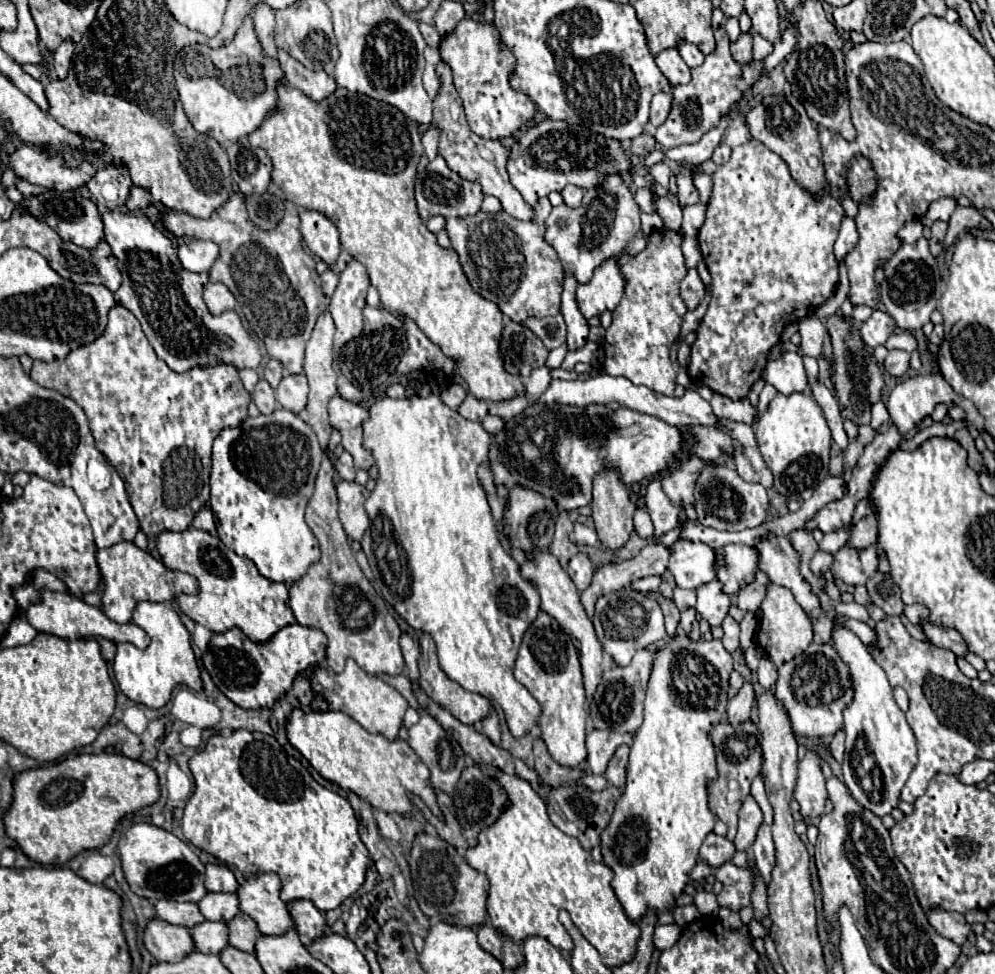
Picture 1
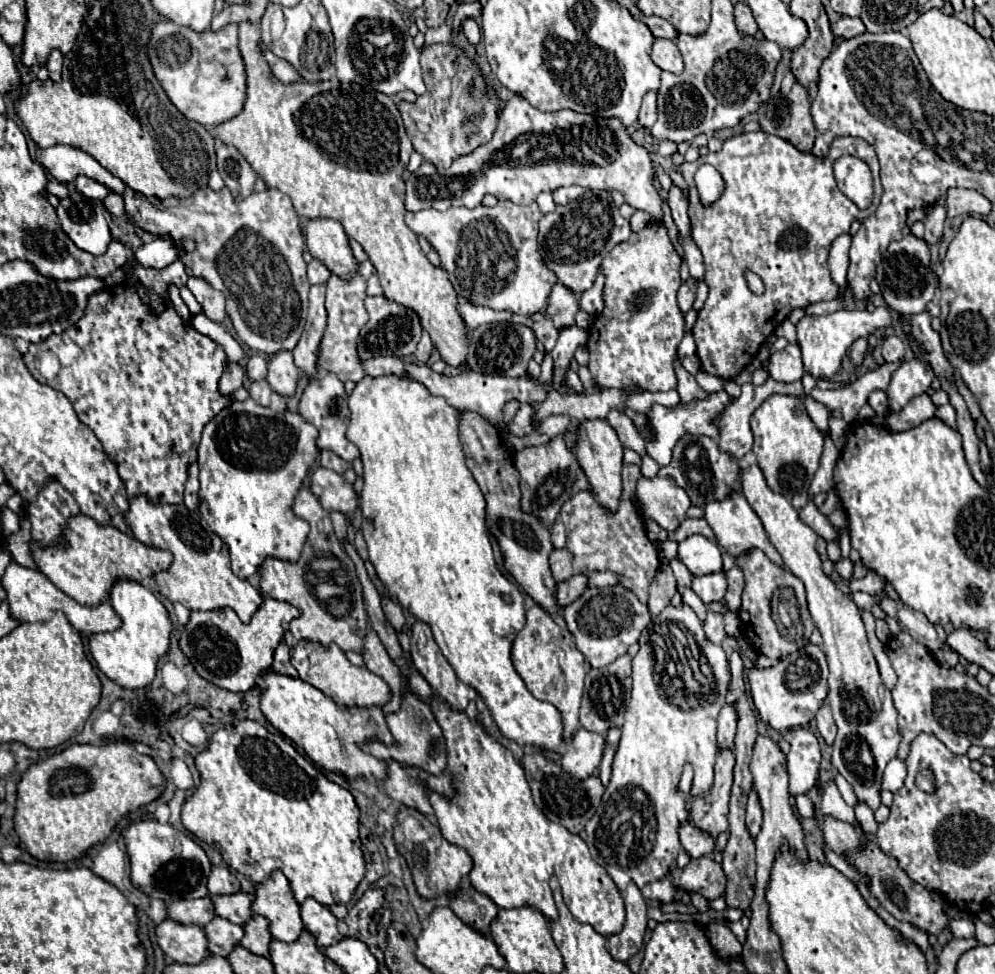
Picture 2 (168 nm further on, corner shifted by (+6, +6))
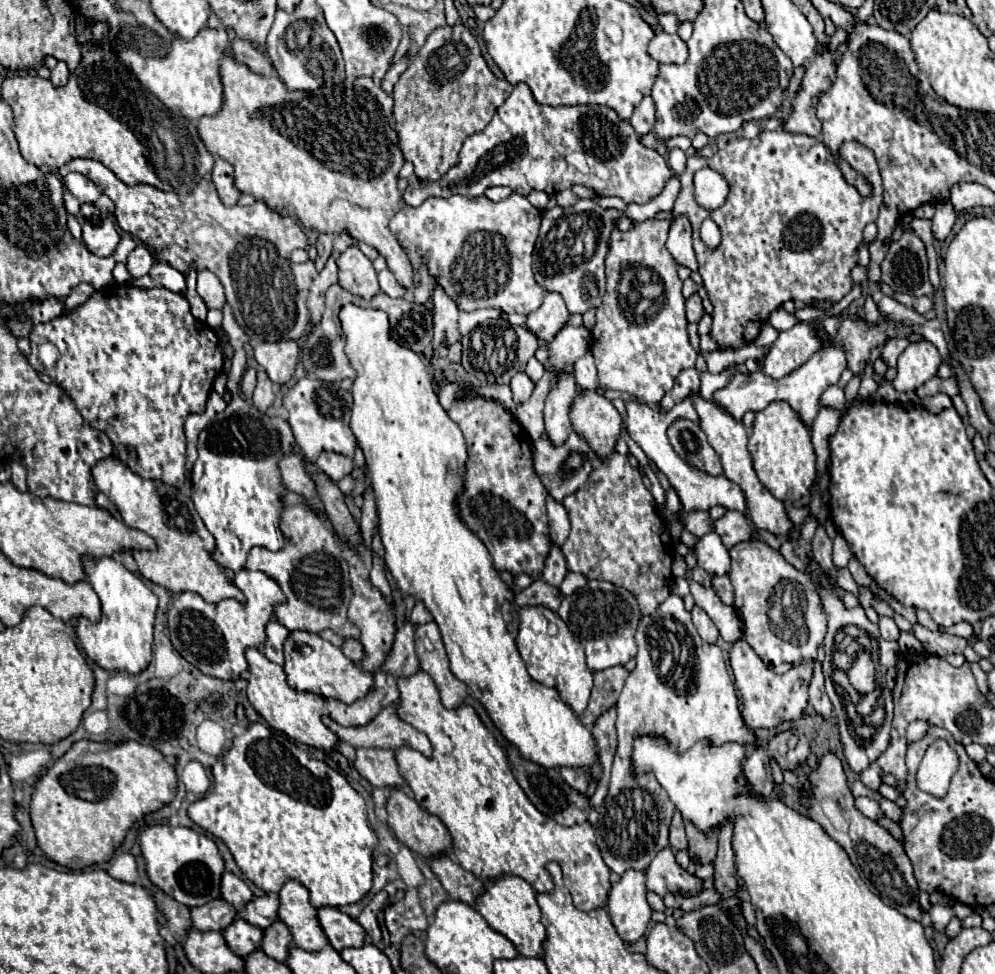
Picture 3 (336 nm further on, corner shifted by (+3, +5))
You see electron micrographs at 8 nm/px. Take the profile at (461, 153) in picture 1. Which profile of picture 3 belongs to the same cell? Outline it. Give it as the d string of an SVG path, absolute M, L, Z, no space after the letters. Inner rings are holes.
M444 26L432 32L392 92L400 148L404 158L414 164L414 174L420 180L438 180L448 172L456 164L462 142L490 124L496 102L500 108L510 92L512 86L490 72L466 26Z

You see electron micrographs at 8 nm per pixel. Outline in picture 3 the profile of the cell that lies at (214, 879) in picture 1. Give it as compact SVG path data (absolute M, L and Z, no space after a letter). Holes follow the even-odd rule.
M232 872L222 874L222 884L220 884L220 894L226 902L230 902L236 910L240 910L248 900L252 900L252 890L246 886L246 882Z

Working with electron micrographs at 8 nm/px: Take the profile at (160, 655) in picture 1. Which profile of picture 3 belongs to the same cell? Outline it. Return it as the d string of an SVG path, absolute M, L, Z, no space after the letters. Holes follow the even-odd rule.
M84 558L84 566L88 582L94 586L102 602L102 620L98 624L92 624L90 620L82 618L76 628L86 656L104 670L120 670L128 674L144 672L152 662L158 598L136 574L126 570L114 558Z

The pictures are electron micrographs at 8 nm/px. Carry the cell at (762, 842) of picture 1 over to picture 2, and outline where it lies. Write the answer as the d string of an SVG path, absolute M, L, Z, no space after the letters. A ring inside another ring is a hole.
M751 789L749 793L749 801L747 801L747 829L749 833L755 837L761 829L761 821L763 821L763 811L761 811L761 803L757 793Z

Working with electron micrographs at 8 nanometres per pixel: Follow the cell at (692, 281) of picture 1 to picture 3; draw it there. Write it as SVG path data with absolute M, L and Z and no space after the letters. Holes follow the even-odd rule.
M692 294L692 296L686 300L686 318L688 318L688 322L698 322L702 314L704 314L702 300L700 300L698 294Z

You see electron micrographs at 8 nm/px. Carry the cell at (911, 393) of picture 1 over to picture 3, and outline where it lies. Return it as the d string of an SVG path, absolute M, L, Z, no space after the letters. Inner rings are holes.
M928 340L910 344L898 360L898 376L894 378L892 386L898 392L910 392L920 388L924 382L936 376L938 366L942 364L942 358L934 344Z

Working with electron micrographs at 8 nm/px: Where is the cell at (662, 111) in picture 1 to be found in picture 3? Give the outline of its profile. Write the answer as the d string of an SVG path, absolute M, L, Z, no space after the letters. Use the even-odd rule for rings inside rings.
M646 96L638 106L636 106L636 112L632 114L632 120L630 124L634 126L634 130L638 134L648 134L652 132L654 128L654 122L656 122L656 106L654 106L654 100L650 96Z

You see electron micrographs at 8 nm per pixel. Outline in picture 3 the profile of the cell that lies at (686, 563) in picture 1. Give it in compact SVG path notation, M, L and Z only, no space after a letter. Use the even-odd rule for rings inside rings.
M710 532L694 544L698 566L710 576L724 576L730 570L730 556L718 534Z

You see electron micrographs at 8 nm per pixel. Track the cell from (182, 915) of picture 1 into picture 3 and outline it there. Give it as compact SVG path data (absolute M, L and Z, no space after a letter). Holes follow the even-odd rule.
M218 898L208 904L190 908L190 920L196 930L224 930L236 918L236 908L226 900Z

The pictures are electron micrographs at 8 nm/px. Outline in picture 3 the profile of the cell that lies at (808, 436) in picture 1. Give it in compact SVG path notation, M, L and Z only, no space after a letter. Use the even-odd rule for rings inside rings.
M772 402L768 408L756 412L748 450L754 460L754 470L760 482L782 502L794 502L808 496L816 478L816 454L810 442L810 430L792 410L790 404Z

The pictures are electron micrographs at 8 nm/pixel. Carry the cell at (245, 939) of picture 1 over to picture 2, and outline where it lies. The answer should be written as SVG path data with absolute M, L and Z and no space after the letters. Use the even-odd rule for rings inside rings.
M253 915L251 921L243 925L243 929L245 929L245 937L241 939L241 945L255 955L269 957L269 943L273 939L269 935L269 921L261 915Z

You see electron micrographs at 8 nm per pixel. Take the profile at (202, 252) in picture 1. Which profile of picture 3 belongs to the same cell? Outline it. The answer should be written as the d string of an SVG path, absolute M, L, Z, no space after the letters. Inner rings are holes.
M138 244L130 252L126 266L128 266L128 270L132 272L134 278L140 278L140 276L144 276L144 274L150 272L150 268L154 266L154 262L156 262L156 258L154 258L152 250L148 246L144 246L144 244Z

